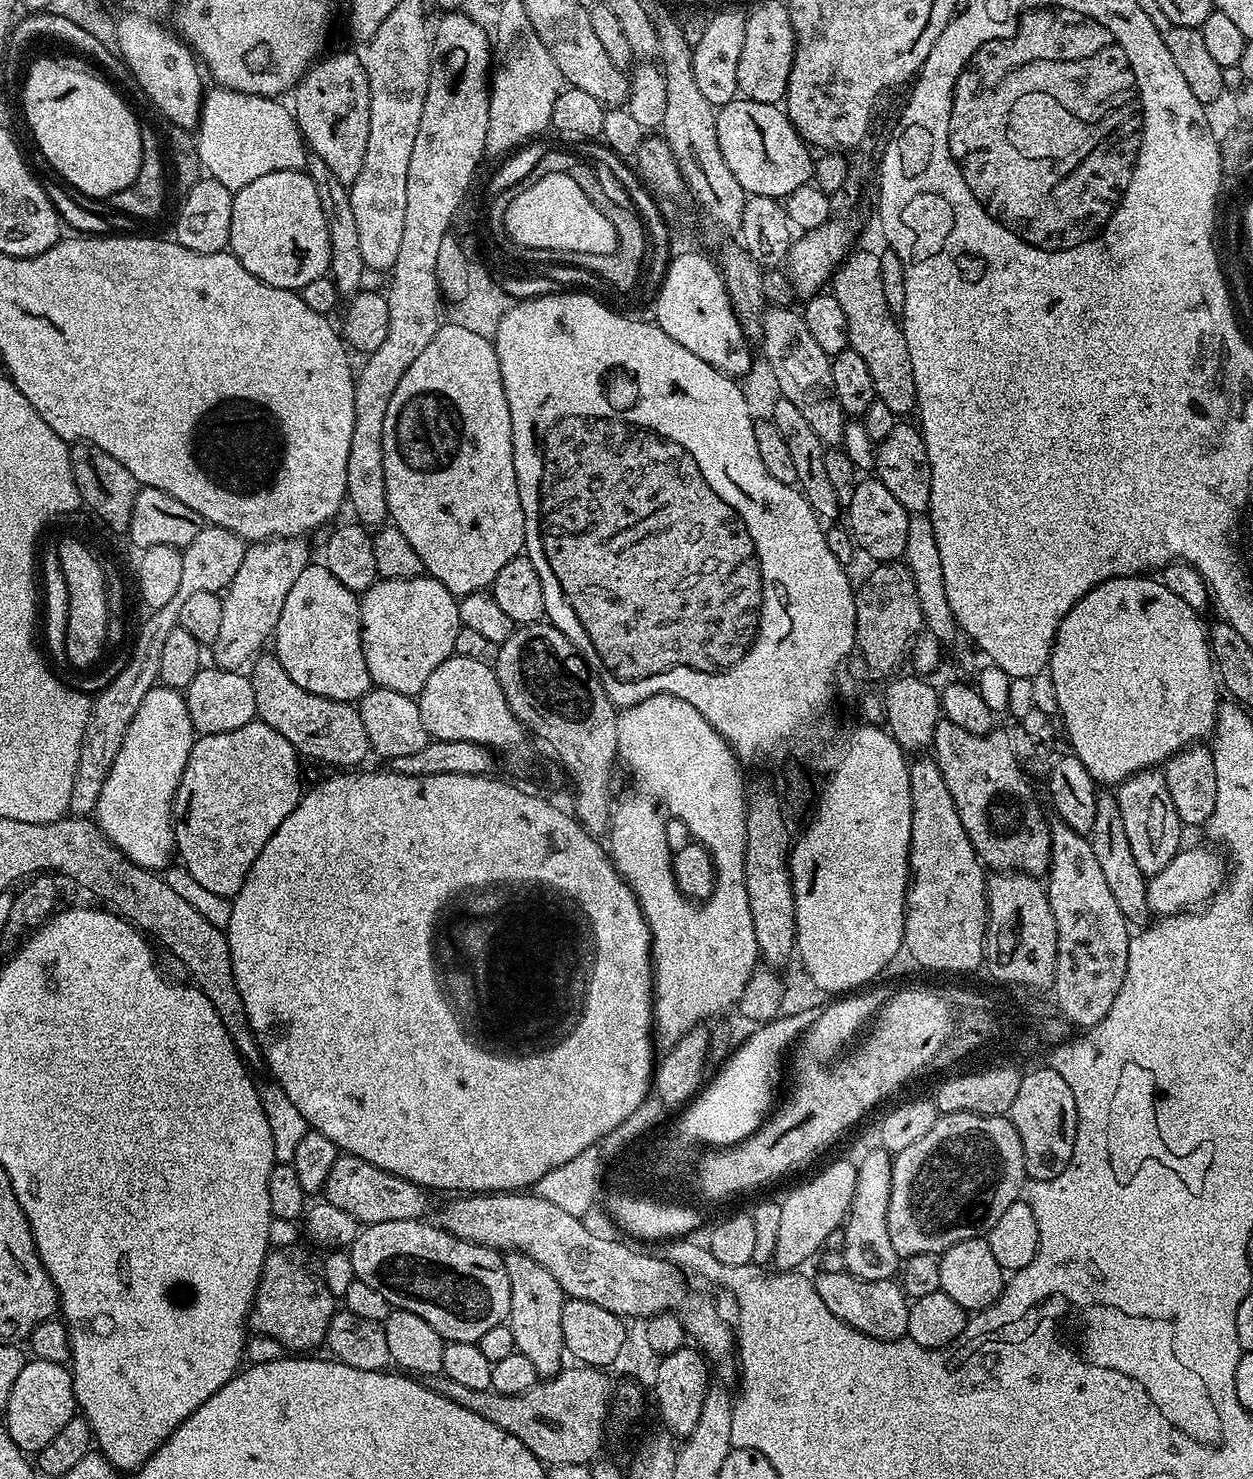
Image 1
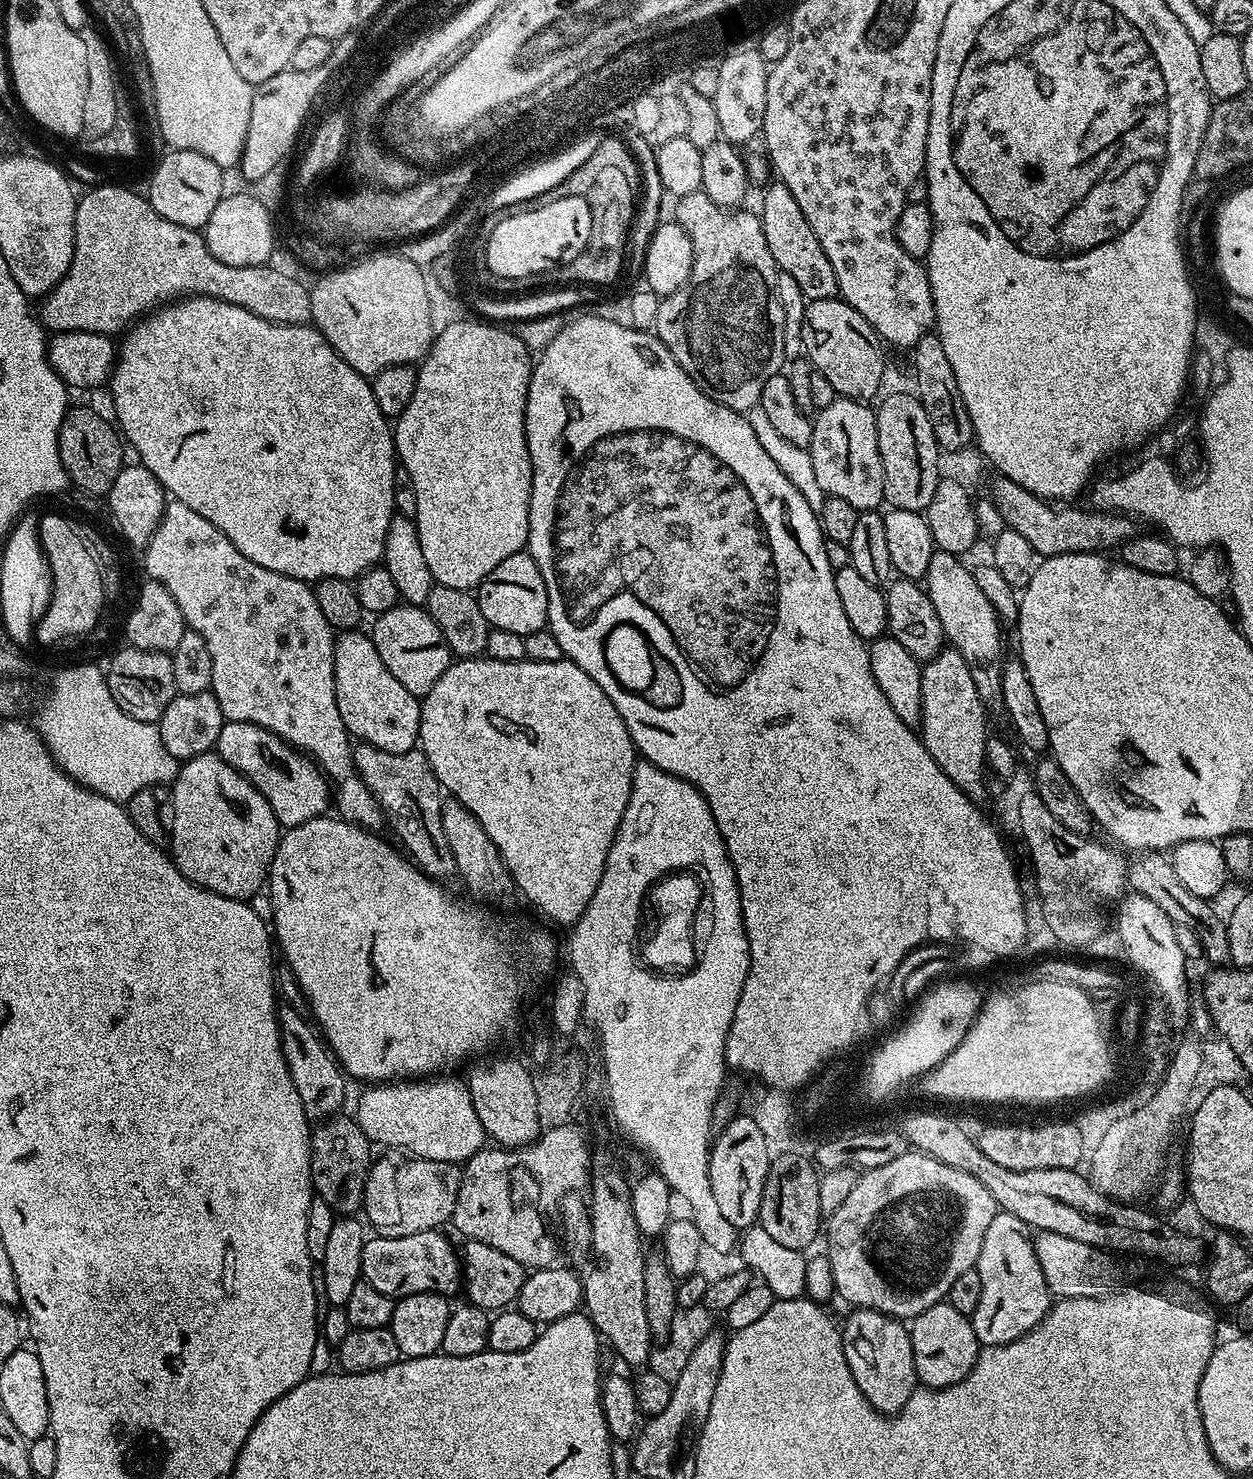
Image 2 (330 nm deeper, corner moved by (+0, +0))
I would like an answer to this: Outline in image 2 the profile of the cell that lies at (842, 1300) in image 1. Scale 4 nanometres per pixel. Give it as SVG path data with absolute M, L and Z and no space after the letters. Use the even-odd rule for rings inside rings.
M856 1308L849 1314L848 1321L842 1324L842 1339L846 1362L850 1366L850 1374L858 1386L858 1390L862 1390L862 1394L870 1402L870 1406L874 1410L884 1413L885 1416L891 1417L902 1411L918 1387L909 1329L896 1317L877 1312L874 1308Z

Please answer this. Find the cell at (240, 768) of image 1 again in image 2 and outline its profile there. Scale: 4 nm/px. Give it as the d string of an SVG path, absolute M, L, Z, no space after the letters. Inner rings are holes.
M215 751L192 756L179 765L176 779L170 785L174 806L174 826L170 855L179 870L191 884L245 902L251 901L256 891L265 887L268 871L274 862L274 854L280 845L282 829L270 802L241 772L234 770L217 756Z

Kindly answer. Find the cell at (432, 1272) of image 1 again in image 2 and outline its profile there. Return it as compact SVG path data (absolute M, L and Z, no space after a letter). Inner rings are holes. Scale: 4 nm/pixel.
M435 1230L406 1234L405 1237L376 1234L365 1239L361 1277L368 1280L374 1290L382 1290L382 1294L393 1298L409 1296L415 1292L438 1292L446 1297L451 1297L452 1292L459 1293L462 1288L462 1260L457 1245L455 1248L442 1233Z

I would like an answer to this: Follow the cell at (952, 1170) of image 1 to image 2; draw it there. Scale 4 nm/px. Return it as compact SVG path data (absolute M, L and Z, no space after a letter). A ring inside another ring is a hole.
M909 1150L894 1158L894 1162L886 1162L886 1166L867 1169L846 1202L826 1220L826 1255L833 1270L835 1291L856 1308L874 1308L901 1322L911 1322L930 1306L941 1303L955 1280L976 1267L986 1226L990 1226L997 1211L990 1190L974 1174L954 1170L954 1166L946 1166L946 1162L938 1162L938 1158L930 1158L925 1152Z

